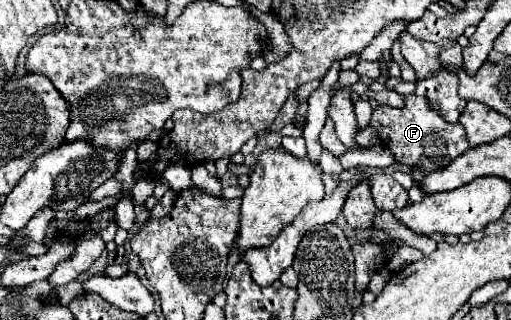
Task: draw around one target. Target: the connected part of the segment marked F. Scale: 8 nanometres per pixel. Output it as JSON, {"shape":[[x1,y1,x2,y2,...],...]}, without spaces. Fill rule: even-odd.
{"shape":[[405,95,405,107,403,109,393,109,387,105,381,105,373,111,371,117,371,127,377,129,381,143,395,155,395,161,401,165,409,165,415,167,415,171,411,173,411,179,415,183,421,183,423,177,431,171,439,171,445,165,449,165,451,159,459,157,461,153,465,153,469,149,469,143,465,139,465,131,459,123,455,125,445,125,445,119,429,109,429,103,425,97,417,97,417,95]]}

